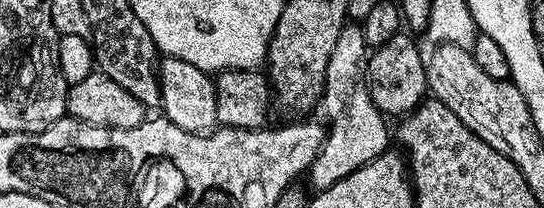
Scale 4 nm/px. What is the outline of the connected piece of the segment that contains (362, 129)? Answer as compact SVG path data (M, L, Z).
M346 23L338 34L337 43L333 46L332 55L329 56L329 64L326 65L326 76L321 90L321 102L329 118L327 119L327 131L324 135L322 148L315 157L313 164L307 173L307 180L315 186L316 191L332 187L338 180L351 175L357 168L363 167L377 156L388 151L389 132L385 122L386 117L380 113L373 104L371 93L368 90L368 60L370 51L365 40L363 27L360 23Z

